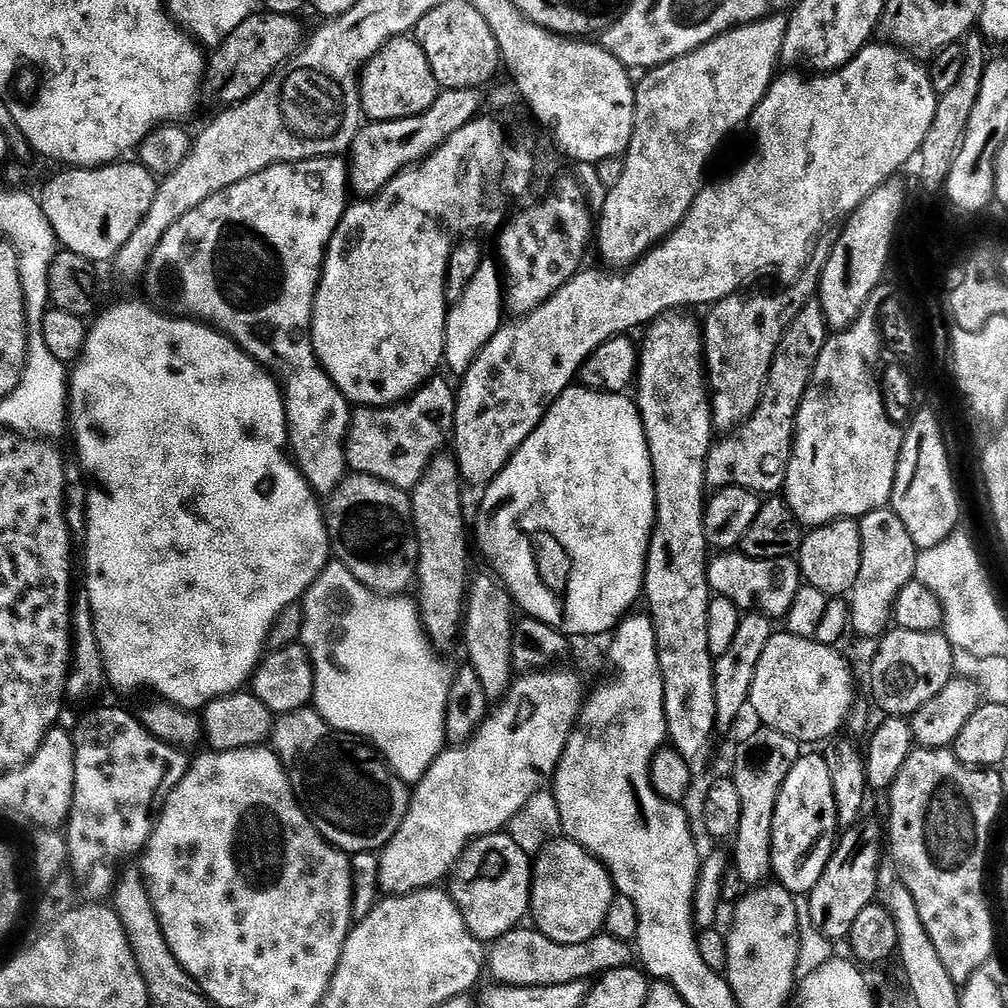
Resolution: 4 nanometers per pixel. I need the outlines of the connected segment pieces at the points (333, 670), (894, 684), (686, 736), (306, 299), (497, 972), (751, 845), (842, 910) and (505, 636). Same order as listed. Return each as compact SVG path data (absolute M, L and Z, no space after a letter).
M329 562L318 574L318 578L308 588L302 597L302 607L304 610L304 625L300 631L300 640L307 648L312 659L312 669L316 675L316 695L314 697L315 711L319 712L321 718L335 728L337 732L348 732L351 736L357 737L369 744L380 753L383 759L387 760L389 768L401 776L405 782L419 782L430 770L430 766L441 752L446 748L446 737L444 734L444 723L446 722L446 706L448 705L448 695L452 689L454 679L453 669L448 669L439 660L437 649L428 638L428 633L424 631L424 622L420 618L420 609L415 599L407 600L407 595L386 596L379 592L372 592L346 566L339 562Z
M896 626L884 633L879 644L880 649L877 650L876 657L872 660L872 696L876 699L877 706L884 711L882 713L889 717L911 717L954 679L952 667L956 664L957 653L943 631L927 632Z
M680 310L663 312L647 329L649 332L644 344L642 340L638 387L635 389L637 392L634 392L634 399L644 423L646 442L652 455L652 477L656 483L656 524L652 527L652 541L648 544L642 596L645 601L648 599L647 611L656 631L656 649L664 679L664 713L668 719L670 744L680 751L682 758L686 758L686 766L690 766L693 777L700 778L712 760L712 735L717 735L718 732L714 702L716 666L707 637L708 607L714 599L714 593L708 587L710 545L704 529L704 462L713 446L714 425L710 392L706 387L702 328L698 320L696 324L694 317L683 314Z
M317 158L315 160L299 160L297 164L275 164L273 168L262 170L228 188L215 192L211 198L204 200L197 208L178 218L173 226L180 226L180 306L172 307L171 311L180 318L191 318L207 324L223 332L233 340L247 356L258 361L267 371L276 377L284 393L284 409L289 421L316 420L312 424L312 433L305 438L304 444L296 448L295 459L304 474L304 479L317 494L330 494L346 475L344 459L344 441L348 438L348 422L350 419L350 401L332 384L332 380L324 373L318 362L316 351L312 345L312 307L316 301L316 291L320 285L320 276L324 272L324 255L328 253L328 243L344 217L346 205L349 203L350 185L348 183L348 166L340 158Z
M521 926L502 934L502 938L491 941L486 952L486 968L492 971L491 979L519 988L562 986L579 980L588 982L615 968L627 968L633 960L633 945L609 932L602 931L584 942L563 944L546 938L546 934L532 926Z
M760 726L757 729L753 736L746 737L737 746L736 765L730 771L742 806L742 818L734 837L736 845L730 849L730 856L744 886L759 886L772 876L774 810L778 806L778 794L782 790L782 782L786 782L786 774L790 774L794 762L798 762L802 755L801 741L773 728Z
M868 824L864 829L860 826L852 826L847 829L848 832L839 837L836 845L836 851L833 852L830 862L826 866L826 870L822 874L822 878L818 878L818 886L814 886L814 890L807 893L808 912L806 908L806 916L812 919L812 924L825 936L828 940L844 940L847 941L852 934L854 926L854 918L858 918L858 914L862 914L862 910L866 910L866 906L870 906L877 899L877 888L879 886L879 870L882 863L880 856L880 847L885 847L886 840L882 835L882 828L876 824Z
M487 575L480 576L477 580L475 577L467 589L466 611L462 621L462 640L464 636L464 644L468 647L467 663L478 674L478 678L482 682L482 690L488 695L489 701L499 702L508 695L508 690L514 683L514 669L512 666L512 629L514 627L512 608L514 612L514 601L495 575Z

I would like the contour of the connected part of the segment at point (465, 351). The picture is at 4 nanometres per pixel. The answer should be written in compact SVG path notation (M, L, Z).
M488 262L481 263L472 281L448 309L448 325L444 331L444 364L452 372L463 374L470 370L476 356L490 342L492 335L502 327L502 276L492 272Z

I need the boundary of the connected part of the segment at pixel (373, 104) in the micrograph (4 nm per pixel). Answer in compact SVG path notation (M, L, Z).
M408 34L387 40L378 52L368 59L359 73L360 106L369 121L401 120L422 114L434 106L441 87L428 61L423 46Z

